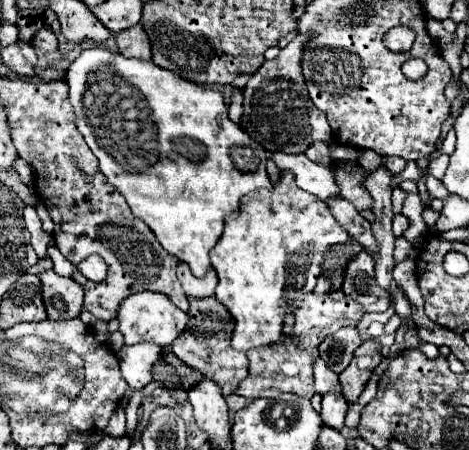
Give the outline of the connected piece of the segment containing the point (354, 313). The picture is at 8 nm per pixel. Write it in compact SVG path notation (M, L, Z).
M307 295L301 301L301 307L297 307L297 311L293 311L295 315L295 323L291 333L283 331L283 339L281 343L275 343L273 347L259 347L247 353L249 357L249 375L245 377L245 381L239 383L237 387L237 395L241 397L279 397L283 393L295 393L299 397L311 399L315 395L315 387L313 387L313 363L319 357L319 345L323 343L325 337L333 335L333 331L341 329L341 327L355 327L361 317L363 317L363 307L353 301L353 299L341 299L341 301L333 301L329 295Z

